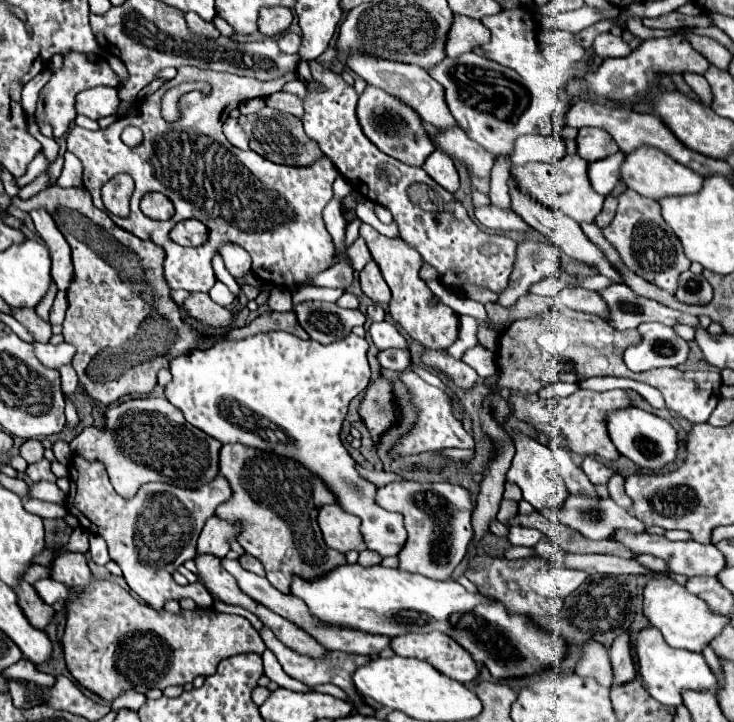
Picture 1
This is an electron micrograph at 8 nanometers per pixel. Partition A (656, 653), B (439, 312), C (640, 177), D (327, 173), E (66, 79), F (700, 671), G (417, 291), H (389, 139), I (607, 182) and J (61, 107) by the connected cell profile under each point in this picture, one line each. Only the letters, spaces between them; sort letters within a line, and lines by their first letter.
A F
B G
C
D
E J
H
I

